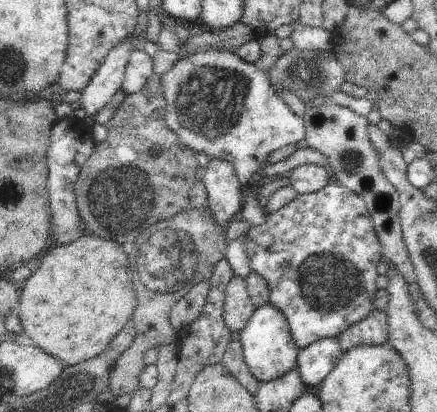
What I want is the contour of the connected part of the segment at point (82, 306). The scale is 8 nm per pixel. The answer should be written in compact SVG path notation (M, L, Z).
M84 233L74 243L68 245L50 247L49 251L42 255L41 266L26 280L21 294L21 302L17 310L20 318L20 325L23 328L23 335L30 342L46 353L53 355L56 359L66 361L69 366L85 362L86 360L95 358L100 355L108 346L109 343L124 329L124 326L131 321L133 311L136 307L136 292L134 291L131 275L128 272L128 256L122 250L122 245L112 240L105 240L98 237L96 234Z

